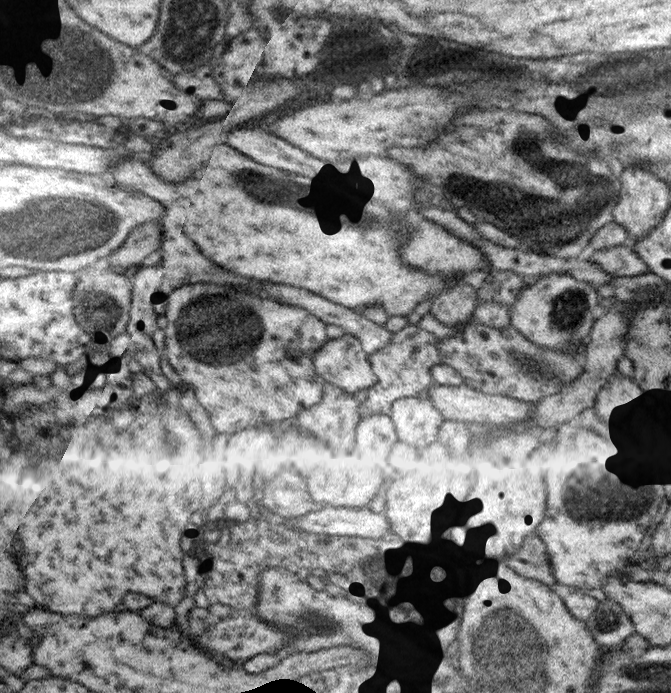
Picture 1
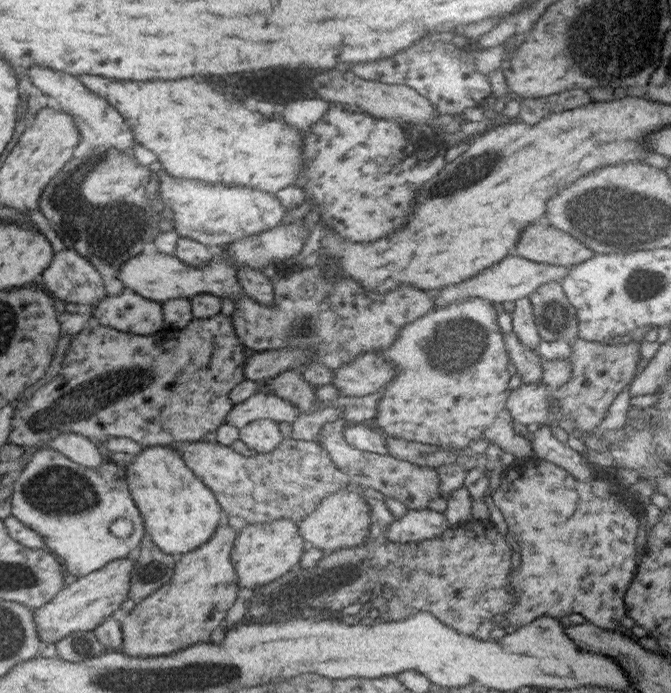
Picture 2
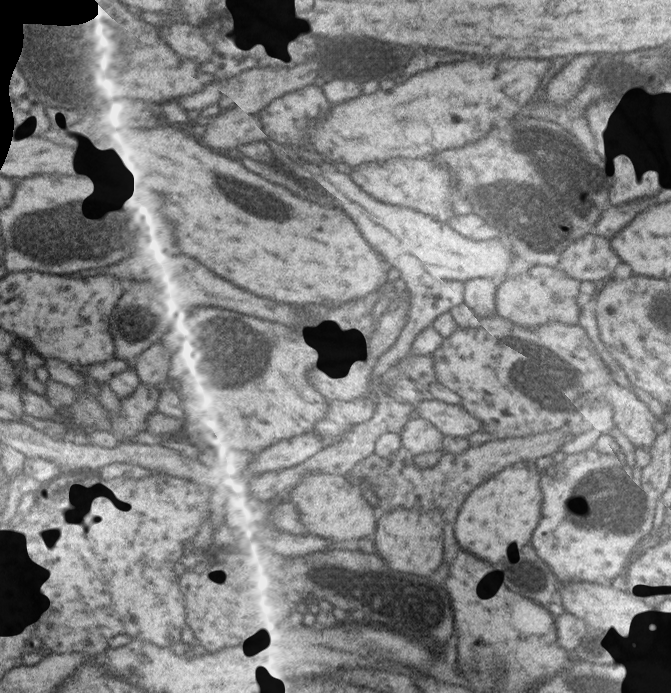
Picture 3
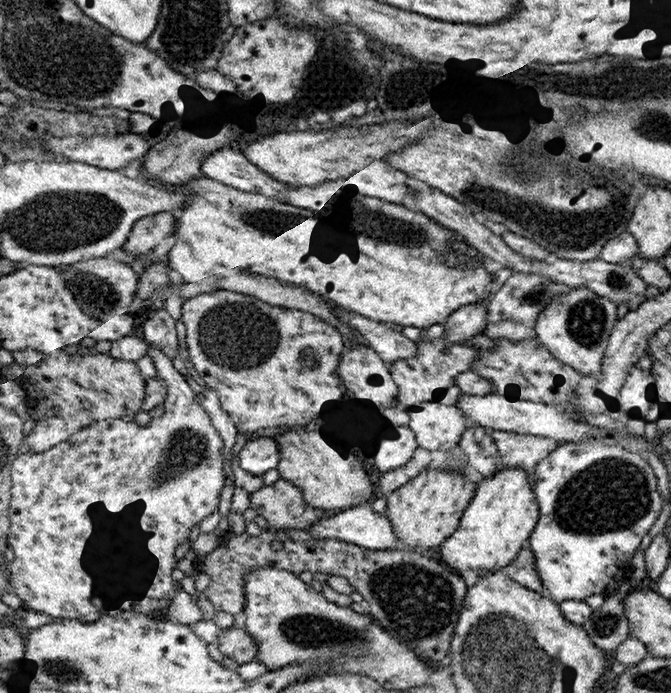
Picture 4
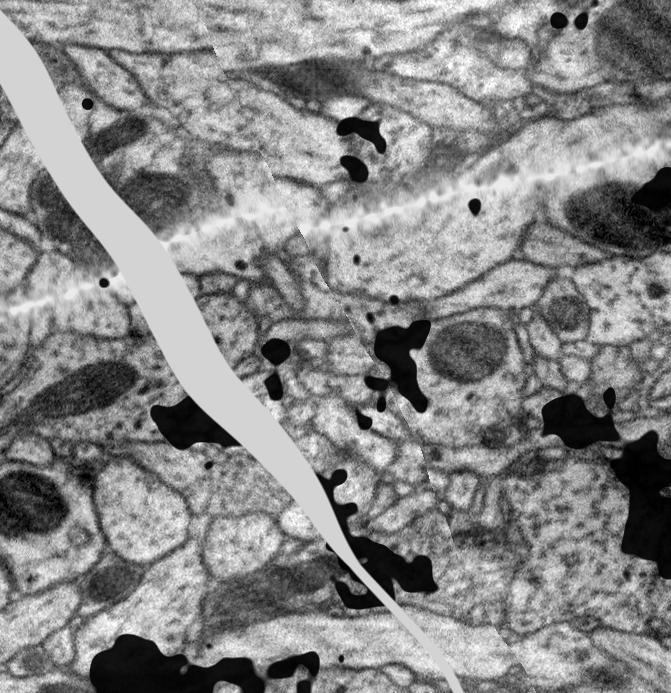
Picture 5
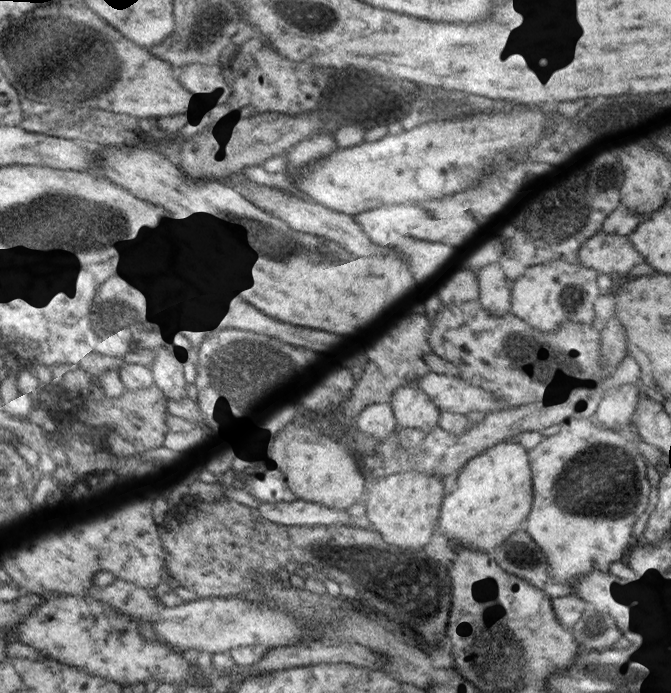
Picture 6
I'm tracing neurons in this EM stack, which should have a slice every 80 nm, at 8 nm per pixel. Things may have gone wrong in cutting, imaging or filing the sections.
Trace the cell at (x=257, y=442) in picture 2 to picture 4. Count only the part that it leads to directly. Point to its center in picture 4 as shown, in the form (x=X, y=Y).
(x=437, y=427)

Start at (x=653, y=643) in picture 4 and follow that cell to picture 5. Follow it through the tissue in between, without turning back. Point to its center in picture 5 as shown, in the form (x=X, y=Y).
(x=24, y=624)

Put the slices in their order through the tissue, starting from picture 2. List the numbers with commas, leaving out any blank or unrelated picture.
2, 5, 3, 6, 1, 4

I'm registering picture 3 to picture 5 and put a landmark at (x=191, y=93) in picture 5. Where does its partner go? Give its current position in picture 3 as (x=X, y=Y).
(x=485, y=100)

